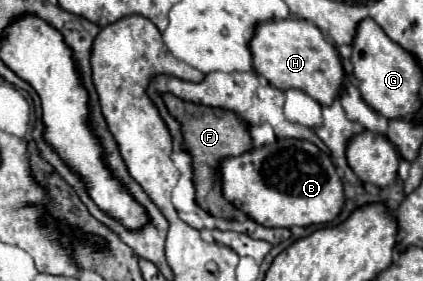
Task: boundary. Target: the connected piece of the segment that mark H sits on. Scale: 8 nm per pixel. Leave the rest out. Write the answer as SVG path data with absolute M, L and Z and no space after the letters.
M284 19L284 21L266 21L256 27L256 33L250 43L254 69L258 75L266 77L268 83L286 91L300 89L316 99L320 105L330 105L340 97L344 87L344 67L336 47L326 41L322 31L304 19Z

